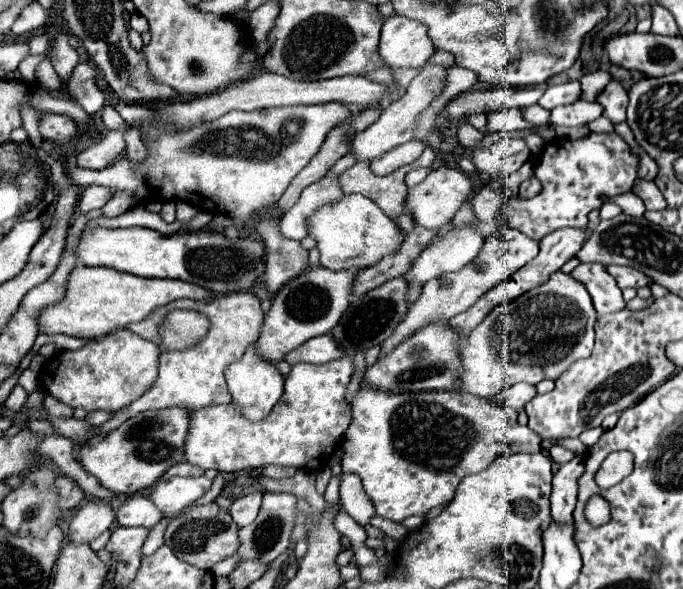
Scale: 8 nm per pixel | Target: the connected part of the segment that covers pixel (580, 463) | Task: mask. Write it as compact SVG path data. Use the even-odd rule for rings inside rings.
M576 456L574 460L560 466L552 480L552 518L556 522L572 522L572 510L578 496L578 480L584 474L584 458Z

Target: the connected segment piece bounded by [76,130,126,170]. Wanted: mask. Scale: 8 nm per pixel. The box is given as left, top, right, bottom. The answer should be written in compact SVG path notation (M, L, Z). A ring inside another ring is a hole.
M110 130L98 144L86 148L76 156L76 166L80 168L92 168L92 170L102 170L106 168L112 160L116 160L122 152L126 150L122 132Z

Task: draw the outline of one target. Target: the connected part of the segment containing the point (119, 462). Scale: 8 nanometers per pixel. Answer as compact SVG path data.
M164 408L148 410L106 436L90 438L76 454L82 468L92 474L100 486L114 494L136 494L152 486L170 466L184 460L184 432L188 428L188 410Z

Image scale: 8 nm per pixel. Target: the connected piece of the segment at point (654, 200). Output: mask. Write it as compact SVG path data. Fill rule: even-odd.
M638 178L634 184L634 192L644 200L646 210L664 210L666 208L666 200L654 182L646 182L646 180Z

